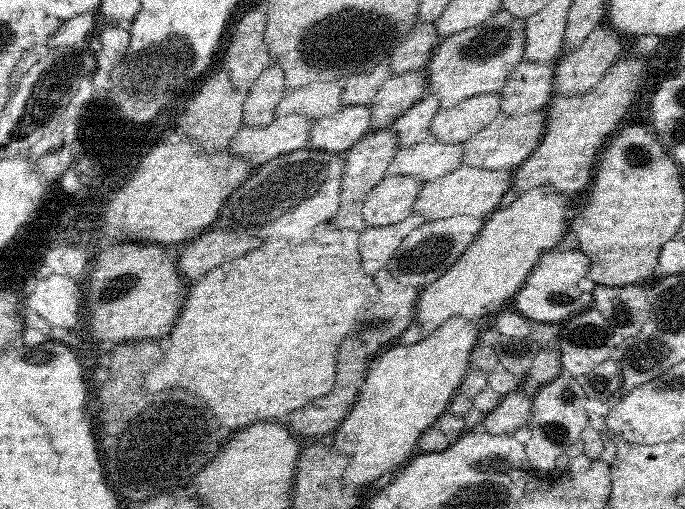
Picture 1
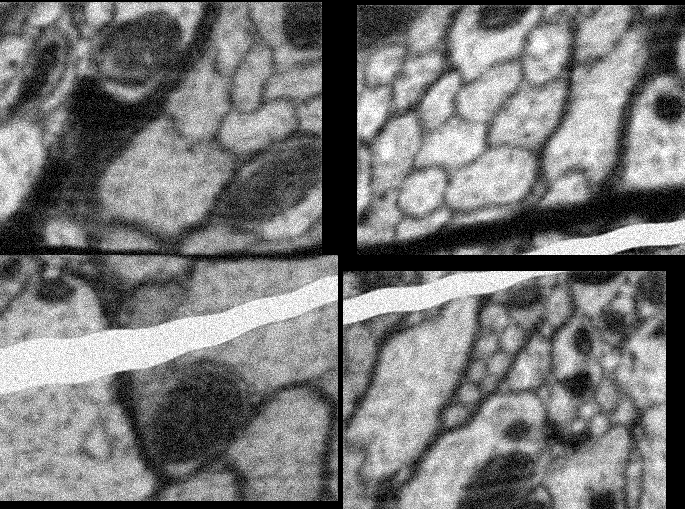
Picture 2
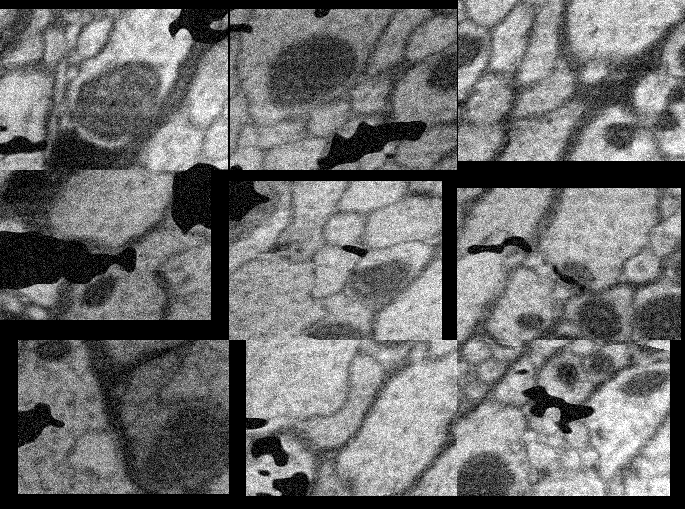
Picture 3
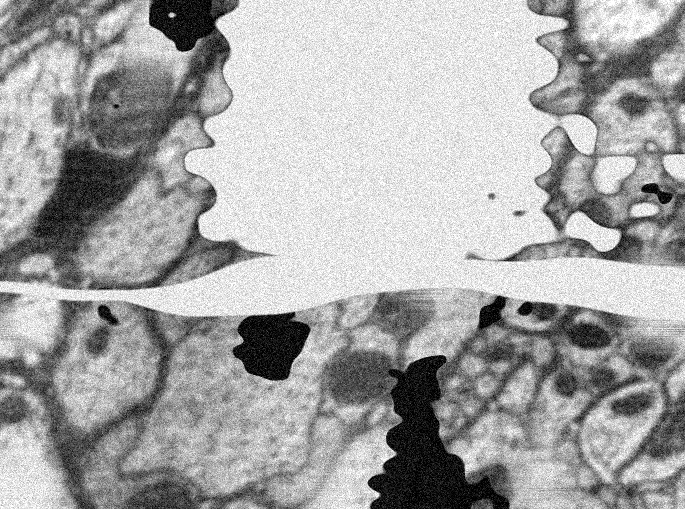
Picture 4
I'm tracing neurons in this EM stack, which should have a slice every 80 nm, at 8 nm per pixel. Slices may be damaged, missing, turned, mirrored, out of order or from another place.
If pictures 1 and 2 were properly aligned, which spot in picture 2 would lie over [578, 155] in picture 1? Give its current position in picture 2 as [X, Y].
[610, 117]

